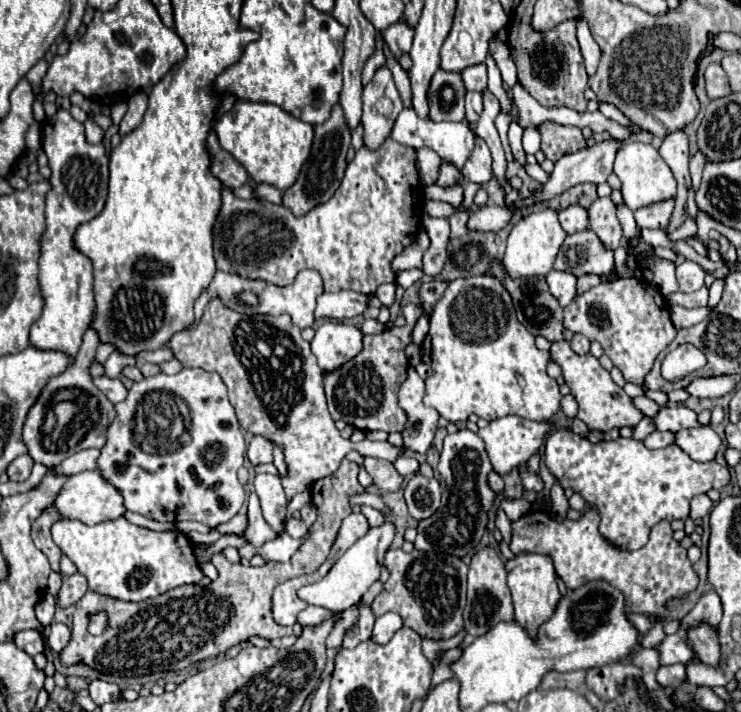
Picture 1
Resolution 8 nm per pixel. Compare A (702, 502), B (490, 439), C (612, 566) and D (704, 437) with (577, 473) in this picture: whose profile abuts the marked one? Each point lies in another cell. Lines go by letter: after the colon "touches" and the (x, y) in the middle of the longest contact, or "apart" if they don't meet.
A: touches (691, 499)
B: touches (546, 436)
C: touches (617, 545)
D: touches (690, 456)

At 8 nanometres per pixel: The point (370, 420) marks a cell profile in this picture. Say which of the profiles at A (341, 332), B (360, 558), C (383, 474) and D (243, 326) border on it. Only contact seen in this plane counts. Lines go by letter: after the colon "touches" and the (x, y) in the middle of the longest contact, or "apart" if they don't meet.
A: touches (349, 359)
B: apart
C: apart
D: touches (326, 400)

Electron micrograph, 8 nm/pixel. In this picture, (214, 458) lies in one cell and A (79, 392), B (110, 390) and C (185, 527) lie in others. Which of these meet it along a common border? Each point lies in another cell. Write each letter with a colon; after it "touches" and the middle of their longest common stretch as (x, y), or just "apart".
A: touches (108, 427)
B: touches (123, 399)
C: touches (196, 521)

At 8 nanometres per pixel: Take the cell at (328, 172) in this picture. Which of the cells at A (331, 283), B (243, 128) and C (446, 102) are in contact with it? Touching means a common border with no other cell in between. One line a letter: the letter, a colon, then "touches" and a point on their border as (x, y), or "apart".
A: touches (319, 203)
B: touches (304, 162)
C: apart

